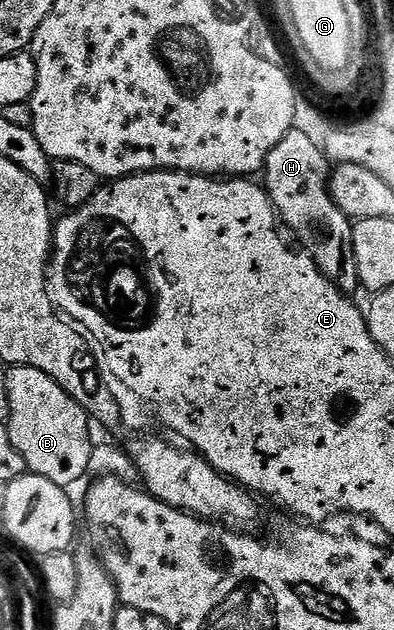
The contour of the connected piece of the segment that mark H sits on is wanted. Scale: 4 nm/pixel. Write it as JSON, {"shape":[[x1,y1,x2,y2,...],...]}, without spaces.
{"shape":[[293,129,287,132,284,140,280,140,280,144,276,144,276,148,272,148,272,152,268,152,264,185,285,229,290,229,307,246,303,247,342,293,353,295,354,289,357,291,360,286,356,272,356,248,352,248,354,222,340,212,330,195,331,169,328,155,316,148,304,132]]}

